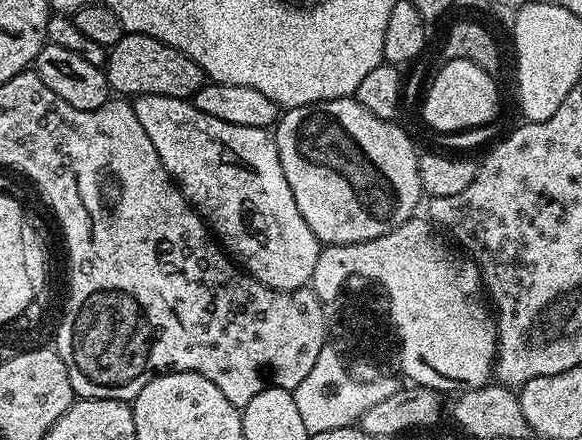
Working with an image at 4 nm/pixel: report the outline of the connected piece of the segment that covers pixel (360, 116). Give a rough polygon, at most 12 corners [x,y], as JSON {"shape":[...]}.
{"shape":[[355,97],[275,124],[325,245],[383,237],[423,199],[400,122]]}

